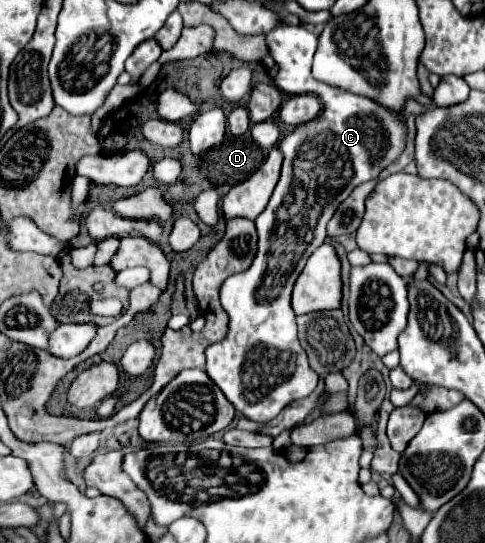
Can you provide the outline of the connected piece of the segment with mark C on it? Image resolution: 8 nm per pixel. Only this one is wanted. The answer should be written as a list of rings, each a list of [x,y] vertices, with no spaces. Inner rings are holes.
[[[279,25],[277,29],[267,33],[267,43],[275,63],[279,65],[279,75],[273,79],[275,87],[279,87],[279,83],[289,83],[287,87],[289,95],[313,93],[321,99],[323,111],[319,113],[319,117],[299,125],[279,143],[279,149],[285,155],[281,179],[271,195],[267,209],[255,219],[259,233],[257,259],[253,261],[249,271],[231,275],[221,285],[221,305],[229,313],[229,335],[225,341],[207,347],[207,373],[211,375],[211,379],[233,403],[237,413],[259,423],[275,419],[291,401],[307,397],[311,389],[317,387],[319,377],[309,367],[307,355],[299,345],[295,313],[291,307],[291,293],[299,273],[303,271],[311,253],[325,241],[327,221],[333,217],[341,201],[345,201],[345,197],[357,185],[377,179],[379,173],[405,151],[407,143],[407,121],[403,111],[389,111],[387,107],[379,105],[377,101],[365,95],[357,95],[347,89],[327,85],[311,75],[313,55],[319,43],[311,31],[303,27]]]

